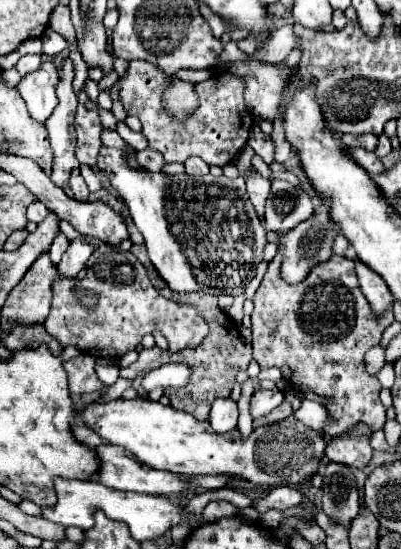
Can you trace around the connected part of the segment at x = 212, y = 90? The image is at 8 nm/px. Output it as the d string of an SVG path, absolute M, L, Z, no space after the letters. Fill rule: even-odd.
M131 61L119 81L119 99L127 115L135 115L143 123L141 133L145 135L149 149L159 151L165 163L185 163L185 159L191 155L199 155L209 165L217 167L231 163L235 155L245 147L249 139L249 129L253 125L253 117L243 99L245 81L237 73L219 71L213 73L207 81L197 83L195 91L201 99L201 105L183 121L173 119L163 109L161 97L167 83L169 77L157 65L145 61Z

